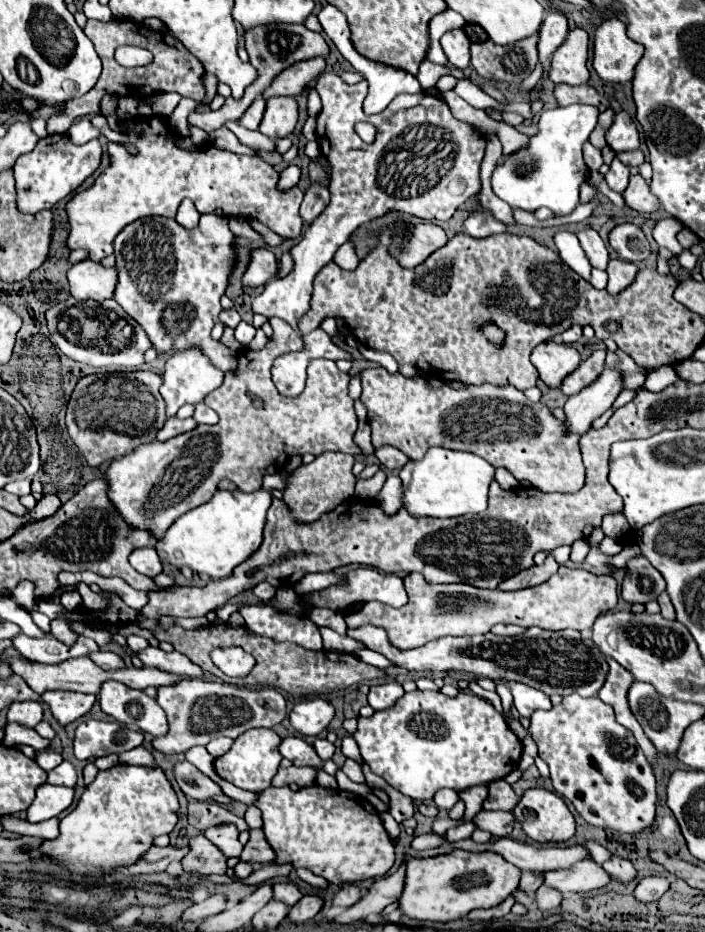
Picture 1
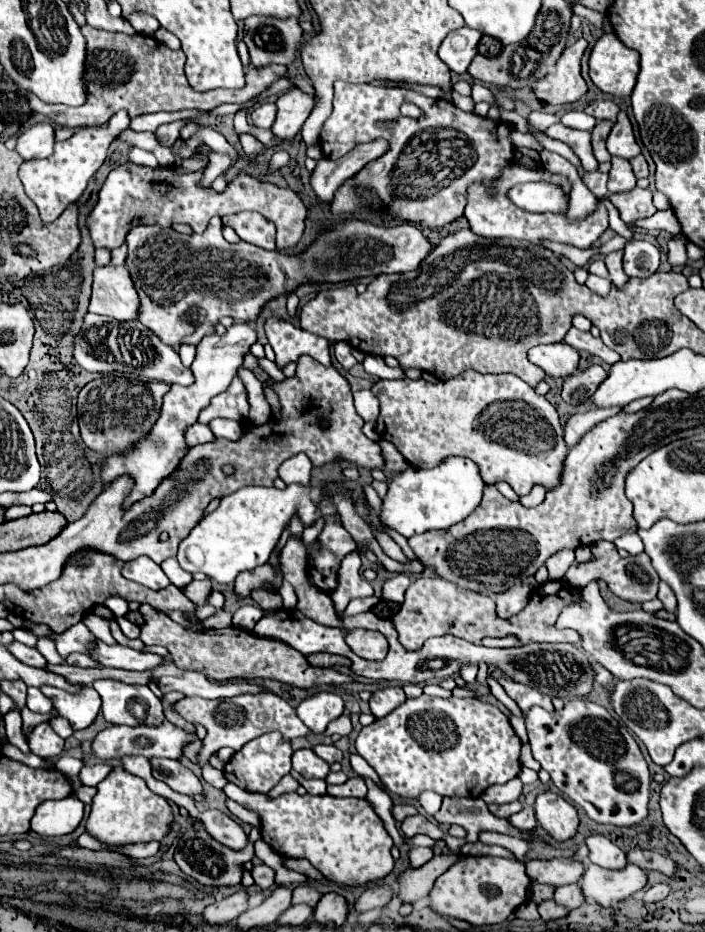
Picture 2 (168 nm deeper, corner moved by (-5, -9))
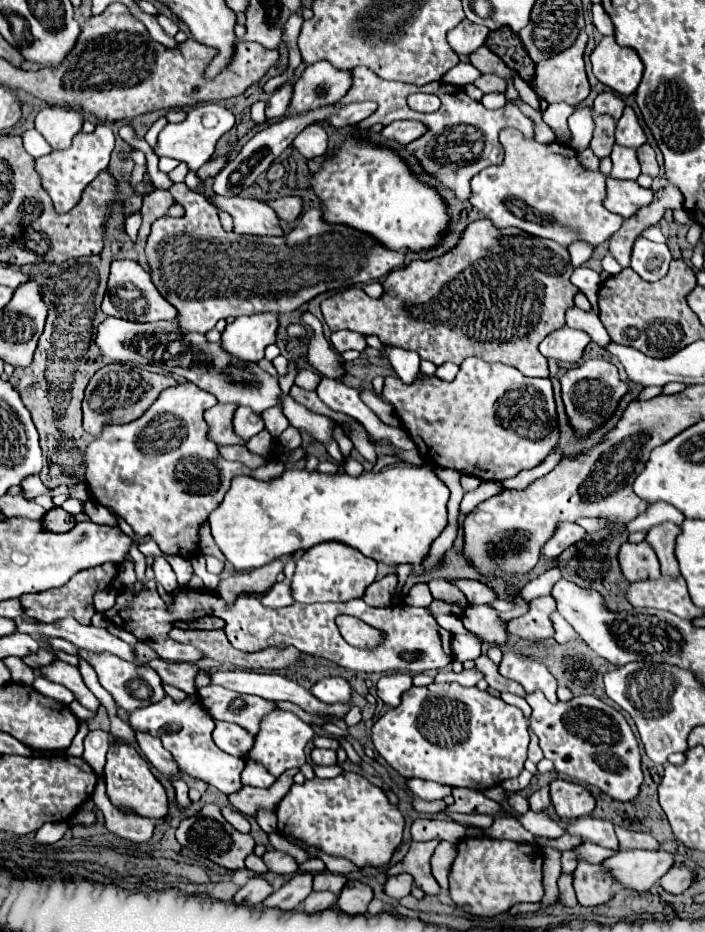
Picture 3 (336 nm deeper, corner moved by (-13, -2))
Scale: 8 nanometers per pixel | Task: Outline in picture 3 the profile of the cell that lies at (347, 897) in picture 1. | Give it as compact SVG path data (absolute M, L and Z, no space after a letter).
M402 872L402 874L398 874L398 876L390 876L390 878L388 878L388 882L386 882L386 886L384 886L384 892L386 892L388 896L392 896L392 898L404 898L404 896L410 894L412 884L414 884L414 878L412 878L410 874Z

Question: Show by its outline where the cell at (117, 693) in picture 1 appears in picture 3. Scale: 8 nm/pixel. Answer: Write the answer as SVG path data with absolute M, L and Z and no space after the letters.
M80 650L78 654L94 668L98 682L114 696L116 704L120 708L124 708L126 712L148 706L150 702L158 702L158 700L162 700L162 696L166 696L166 692L162 688L162 680L158 678L158 674L148 664L138 664L136 660L128 662L128 660L122 660L122 658L118 658L114 654L106 654L106 652Z

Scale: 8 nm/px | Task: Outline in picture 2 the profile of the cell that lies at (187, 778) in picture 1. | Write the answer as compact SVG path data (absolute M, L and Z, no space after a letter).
M154 757L150 761L152 761L152 773L154 773L154 777L160 779L160 781L164 781L176 793L182 793L182 795L188 795L188 797L204 793L200 777L196 777L180 761L158 759L158 757Z

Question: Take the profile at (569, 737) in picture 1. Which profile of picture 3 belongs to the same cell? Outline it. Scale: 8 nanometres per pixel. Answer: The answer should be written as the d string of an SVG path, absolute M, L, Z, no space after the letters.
M540 690L526 694L526 702L532 708L530 730L538 736L544 758L548 758L558 772L580 784L596 786L622 802L638 796L642 784L640 750L628 722L618 710L596 696L576 696L568 702L550 704Z

